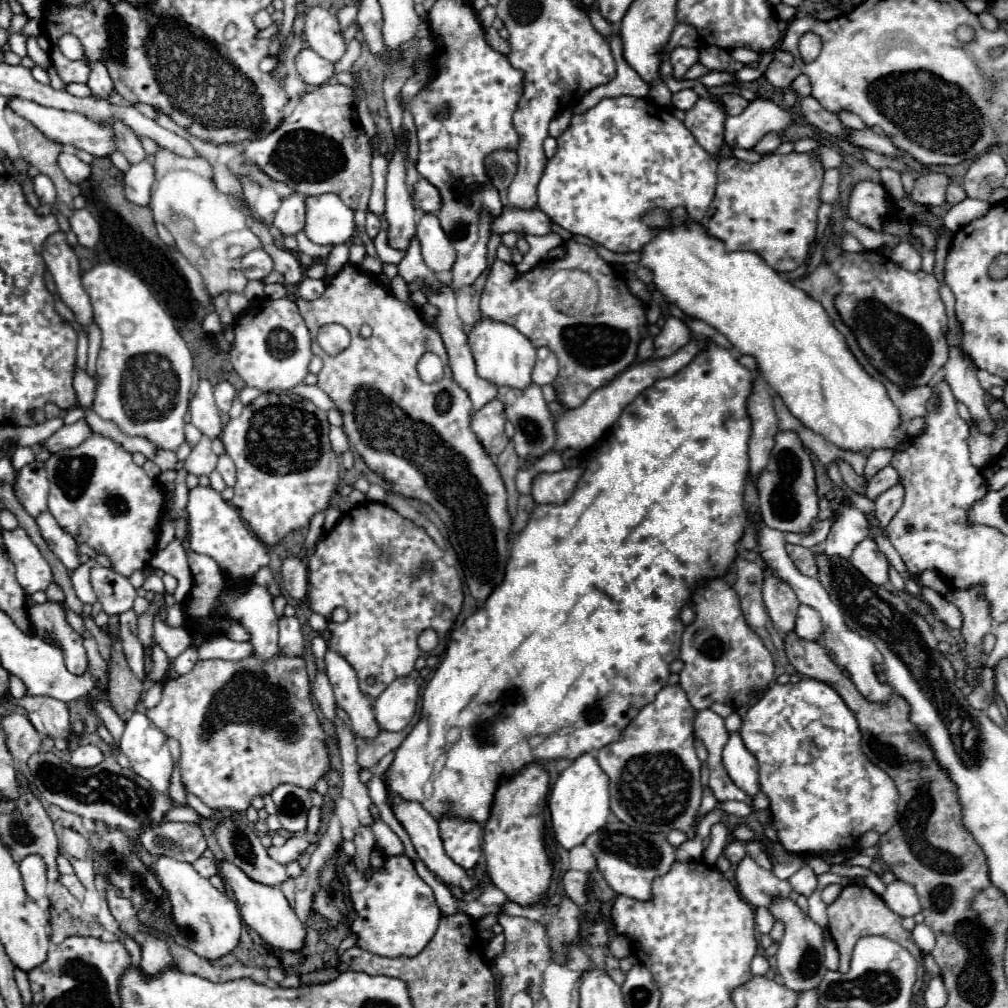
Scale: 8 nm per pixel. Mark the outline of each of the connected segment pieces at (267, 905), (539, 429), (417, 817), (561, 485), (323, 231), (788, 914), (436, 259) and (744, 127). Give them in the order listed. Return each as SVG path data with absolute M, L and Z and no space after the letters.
M223 861L219 865L219 873L225 877L227 887L233 891L243 921L255 933L259 933L259 937L269 947L275 947L275 949L281 949L281 951L291 951L291 953L303 951L305 935L307 935L305 923L297 917L297 913L293 911L293 907L289 905L289 901L285 899L281 889L271 889L267 885L259 885L259 883L251 881L241 869L235 869L235 865L231 865L231 861Z
M531 383L527 389L511 389L511 387L499 387L499 401L503 401L505 405L505 413L507 419L515 425L517 433L513 437L515 443L515 451L521 459L539 459L543 455L547 455L553 445L555 445L555 421L551 419L551 413L547 409L547 401L543 399L541 387Z
M389 791L387 795L389 795L389 799L391 799L391 811L393 811L395 819L397 819L397 821L403 825L403 829L407 831L409 839L411 839L413 845L415 845L417 857L427 865L427 869L429 869L431 873L435 873L443 883L455 885L455 887L463 889L465 893L471 891L471 889L477 885L477 881L471 879L469 873L467 873L463 867L455 865L455 863L447 857L447 853L445 853L445 849L443 849L443 841L441 841L441 837L439 837L437 821L423 809L421 803L417 803L417 801L405 801L405 799L401 799L397 793L393 793L393 791Z
M583 467L563 469L557 473L537 473L531 485L531 495L535 503L563 503L571 497Z
M335 193L307 197L305 215L305 235L317 245L339 245L353 237L353 209L349 209Z
M773 899L769 911L773 913L775 919L785 923L785 935L779 941L779 951L777 951L777 973L783 977L785 987L797 993L815 989L821 983L823 975L827 973L827 967L823 965L823 957L825 957L823 929L815 921L811 921L809 915L805 915L791 899Z
M427 213L417 223L417 239L425 265L435 273L451 271L455 263L455 249L443 233L437 215Z
M755 99L735 117L727 117L724 133L729 149L753 149L759 139L771 131L783 131L791 123L791 115L781 105L767 99Z

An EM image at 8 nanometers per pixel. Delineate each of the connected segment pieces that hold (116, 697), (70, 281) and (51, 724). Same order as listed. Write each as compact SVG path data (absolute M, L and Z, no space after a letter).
M111 635L111 639L113 639L113 645L111 645L113 653L111 653L111 661L109 661L111 681L109 681L107 697L111 701L111 707L117 711L117 715L123 721L127 721L131 717L131 713L135 711L135 705L141 697L143 681L139 677L135 677L133 671L129 669L119 635Z
M57 231L47 237L43 251L41 251L47 269L53 275L53 281L57 285L57 293L61 301L73 311L75 321L87 329L93 321L93 309L91 301L81 285L81 269L79 259L71 245L67 243L67 237L63 231Z
M23 697L17 701L27 711L31 725L37 733L51 737L57 751L67 751L71 745L71 721L65 701L53 697Z

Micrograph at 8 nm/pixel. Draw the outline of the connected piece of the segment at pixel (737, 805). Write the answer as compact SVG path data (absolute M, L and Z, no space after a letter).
M723 801L723 803L717 803L717 809L725 811L725 813L731 813L731 815L737 815L737 817L747 817L753 811L743 801Z

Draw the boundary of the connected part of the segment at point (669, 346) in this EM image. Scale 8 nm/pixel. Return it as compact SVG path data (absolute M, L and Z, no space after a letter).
M669 317L665 321L661 333L655 337L655 355L653 355L653 359L663 359L663 357L673 355L679 347L689 343L691 337L693 337L693 333L689 331L689 327L681 319Z

